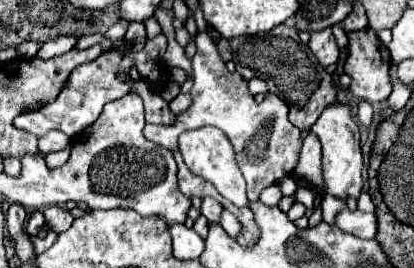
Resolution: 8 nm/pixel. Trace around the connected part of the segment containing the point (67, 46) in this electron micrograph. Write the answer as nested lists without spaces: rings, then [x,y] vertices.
[[[73,35],[71,37],[51,39],[51,41],[47,41],[47,43],[41,45],[41,49],[39,49],[39,53],[35,57],[39,57],[39,59],[51,59],[55,55],[63,55],[63,53],[71,51],[75,43],[77,43],[77,37],[73,37]]]

